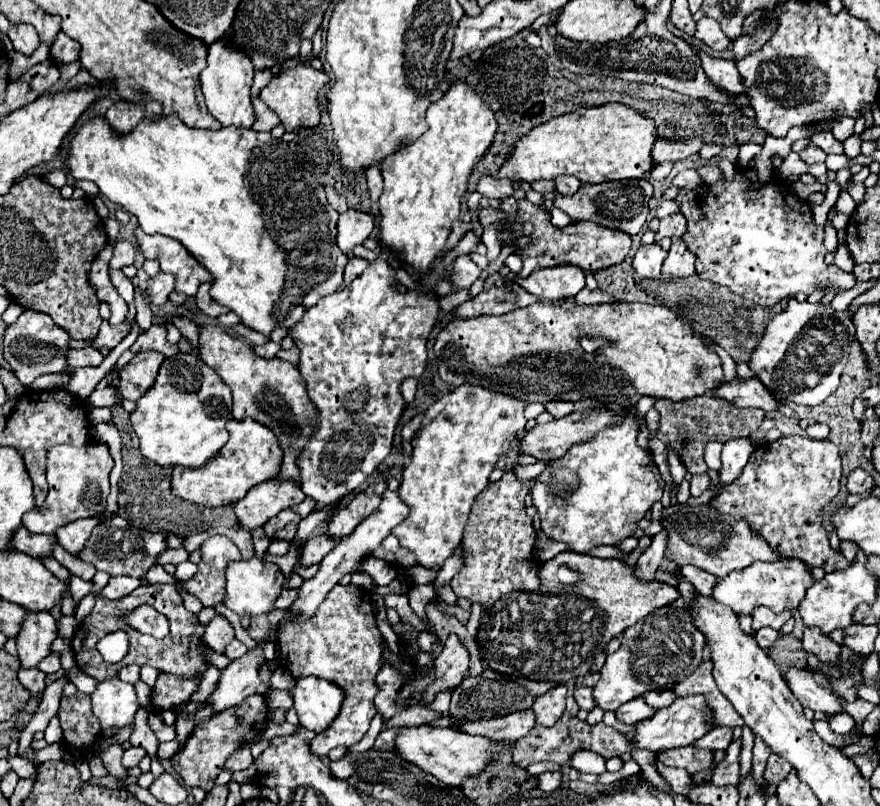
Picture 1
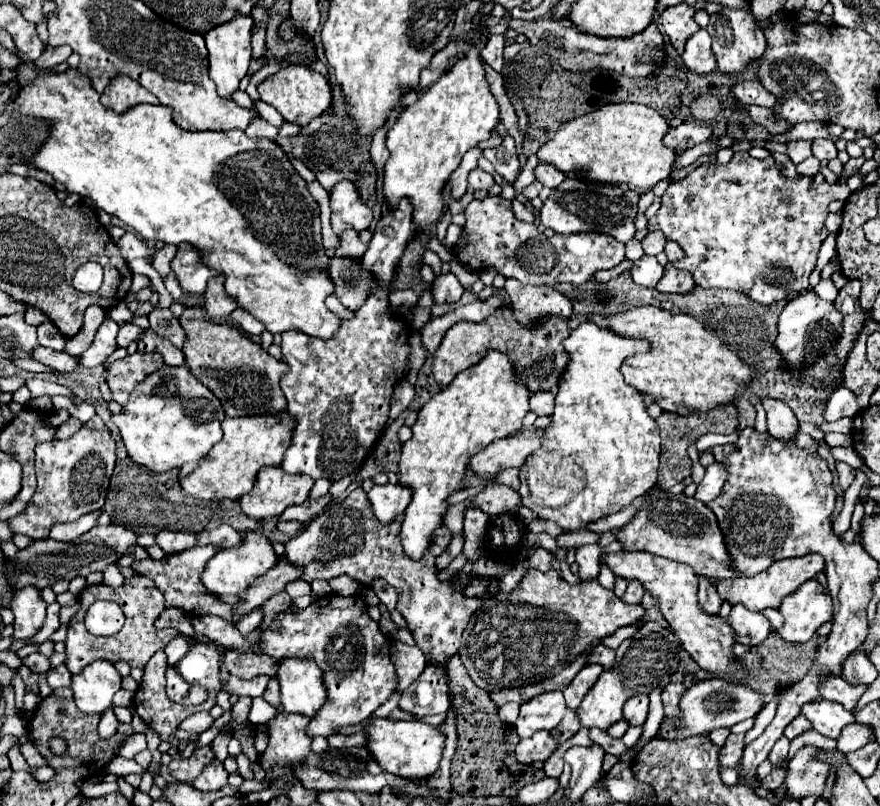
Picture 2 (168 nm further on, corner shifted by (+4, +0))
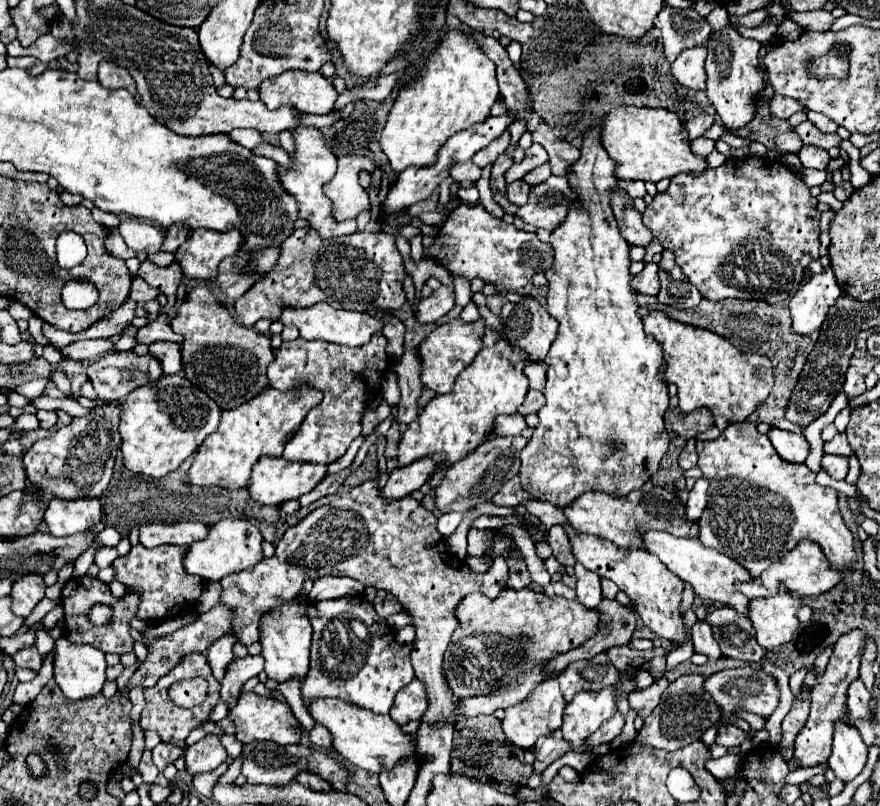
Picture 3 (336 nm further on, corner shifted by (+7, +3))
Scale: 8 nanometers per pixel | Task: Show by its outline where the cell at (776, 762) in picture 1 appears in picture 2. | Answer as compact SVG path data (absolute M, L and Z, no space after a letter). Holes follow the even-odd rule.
M780 737L776 741L776 745L772 747L770 757L768 757L774 767L780 767L780 765L784 765L788 761L788 747L790 747L790 741L786 737Z

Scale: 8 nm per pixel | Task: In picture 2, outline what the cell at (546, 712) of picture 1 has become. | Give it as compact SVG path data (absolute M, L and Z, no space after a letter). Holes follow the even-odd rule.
M550 691L534 697L520 707L520 715L514 723L520 737L532 737L540 729L554 729L564 717L566 701L562 691Z

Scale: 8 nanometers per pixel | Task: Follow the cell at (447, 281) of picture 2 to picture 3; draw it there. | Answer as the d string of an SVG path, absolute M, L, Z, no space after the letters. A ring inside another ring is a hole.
M441 286L429 298L423 298L419 302L419 306L415 308L415 320L419 324L433 324L439 318L443 318L453 306L455 306L455 294L447 286Z

